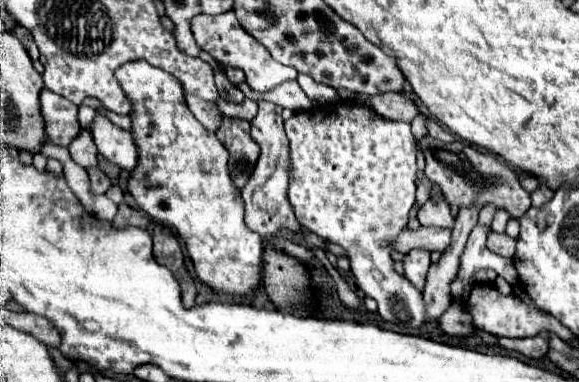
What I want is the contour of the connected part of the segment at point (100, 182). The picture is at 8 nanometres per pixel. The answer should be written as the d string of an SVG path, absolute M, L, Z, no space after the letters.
M99 168L87 170L87 174L89 174L89 182L91 182L91 192L93 194L105 194L109 190L111 180Z

